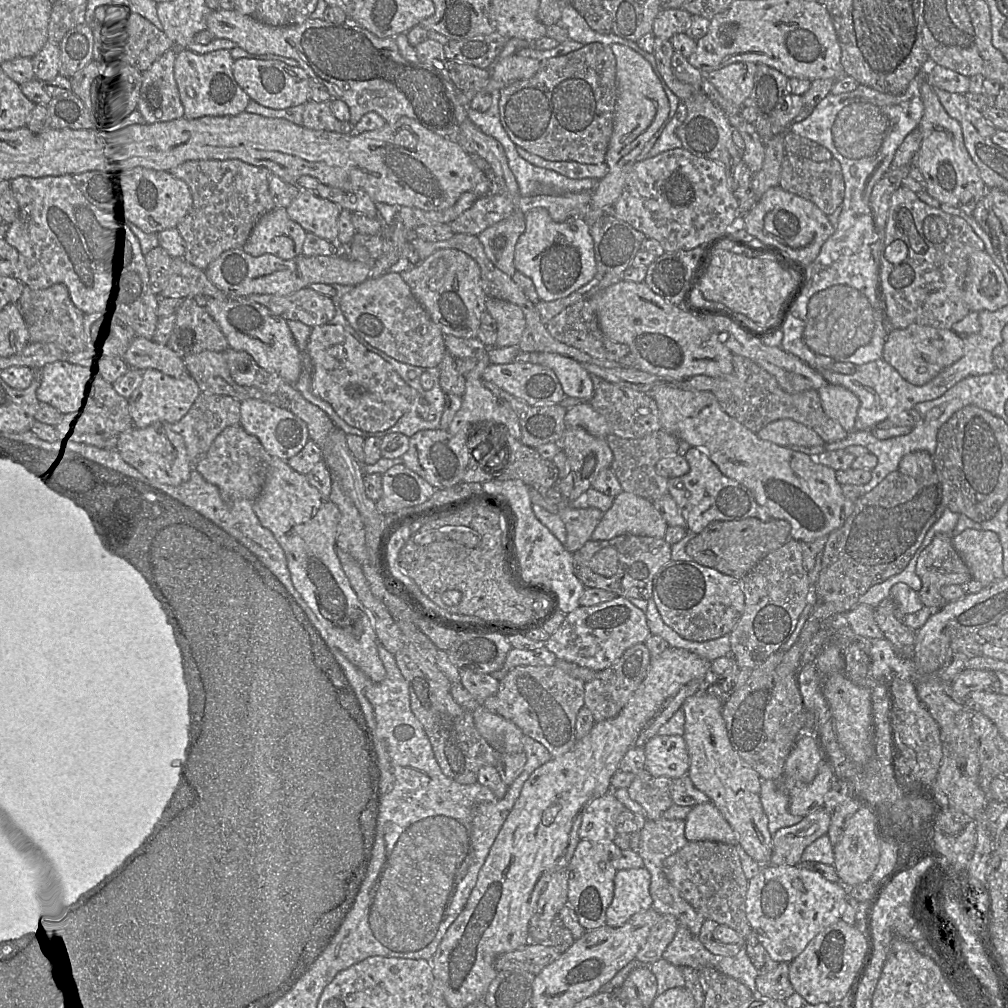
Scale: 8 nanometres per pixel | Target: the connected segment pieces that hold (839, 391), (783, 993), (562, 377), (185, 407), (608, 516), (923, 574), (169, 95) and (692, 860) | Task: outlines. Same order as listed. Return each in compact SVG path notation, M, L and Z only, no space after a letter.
M826 384L817 390L824 412L847 431L855 427L860 406L859 398L849 389L834 384Z
M779 963L774 970L757 975L755 983L761 997L785 1001L795 993L789 980L789 964Z
M542 352L537 354L537 364L555 373L566 396L590 402L594 393L593 381L581 363L557 353Z
M148 368L141 373L139 387L127 399L133 426L136 428L145 428L159 421L169 424L180 421L201 393L198 384L188 373L178 378L153 368Z
M622 491L591 535L593 541L611 540L623 534L664 538L668 525L651 500Z
M937 534L932 542L921 552L916 573L922 587L918 591L924 606L941 608L946 601L940 594L943 586L962 585L972 579L967 565L952 544L952 535Z
M166 51L141 73L135 109L147 124L167 122L184 116L184 108L174 78L176 52Z
M714 841L688 842L662 864L668 883L705 919L735 930L744 943L752 928L745 914L746 879L735 846Z

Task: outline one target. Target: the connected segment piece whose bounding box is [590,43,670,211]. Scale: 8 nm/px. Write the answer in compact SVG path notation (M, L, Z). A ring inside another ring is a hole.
M614 43L610 47L616 59L616 102L613 130L605 156L608 173L597 182L590 201L593 209L609 211L620 197L637 156L670 112L668 97L651 64L627 46Z

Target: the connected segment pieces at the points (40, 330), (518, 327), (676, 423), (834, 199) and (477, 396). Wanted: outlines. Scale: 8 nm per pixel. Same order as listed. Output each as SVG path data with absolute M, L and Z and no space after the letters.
M54 284L46 289L24 287L23 294L17 305L27 323L29 343L54 343L62 347L67 353L83 349L82 331L84 313L75 307L64 285Z
M486 297L486 312L496 321L495 347L517 346L525 330L525 317L521 308L511 302Z
M676 386L654 387L649 395L659 409L661 429L674 435L679 441L686 441L691 447L704 450L722 474L747 487L756 502L765 507L773 519L786 520L791 525L790 537L799 542L811 542L827 537L841 527L853 513L855 501L845 497L842 485L836 480L836 471L822 465L809 455L760 439L721 407L716 396L709 391L684 390Z
M786 154L781 166L779 186L787 192L813 202L826 215L832 214L842 205L845 183L838 160L816 162L793 154Z
M484 354L478 359L477 365L465 377L466 385L465 392L462 396L462 404L460 409L455 414L447 431L451 435L455 435L466 424L485 424L477 426L495 426L494 423L504 425L509 434L515 439L520 439L521 429L518 417L509 403L501 397L495 396L489 389L483 385L482 374L484 370L490 365L488 354Z

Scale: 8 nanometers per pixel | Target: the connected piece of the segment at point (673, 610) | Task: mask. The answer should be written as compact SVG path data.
M693 560L673 561L664 565L653 579L652 598L666 625L687 640L704 642L729 635L745 606L742 579L725 575L713 568L702 566Z

